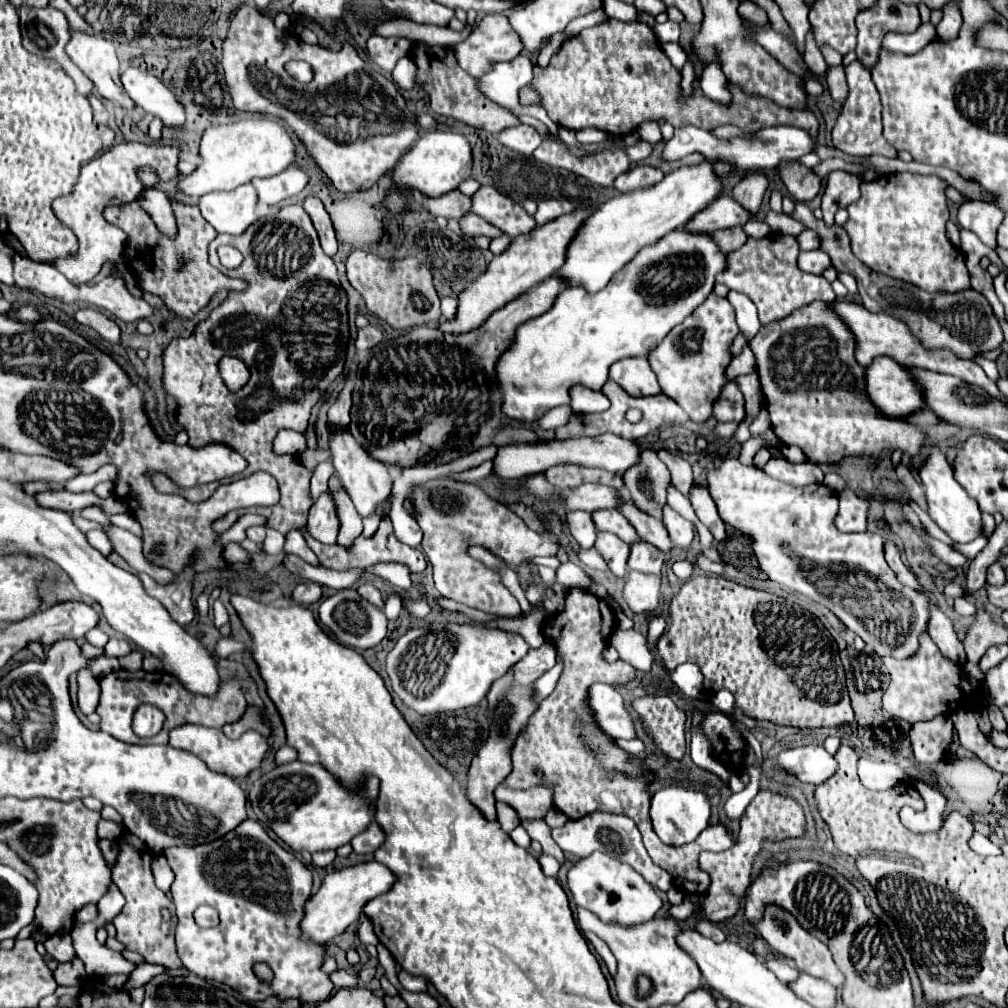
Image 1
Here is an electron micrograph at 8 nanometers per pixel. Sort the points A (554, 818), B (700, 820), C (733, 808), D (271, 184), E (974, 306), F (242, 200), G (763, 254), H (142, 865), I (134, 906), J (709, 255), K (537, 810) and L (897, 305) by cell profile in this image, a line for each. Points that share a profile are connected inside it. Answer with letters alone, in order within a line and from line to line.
A
B
C
D
E L
F
G
H I
J
K

